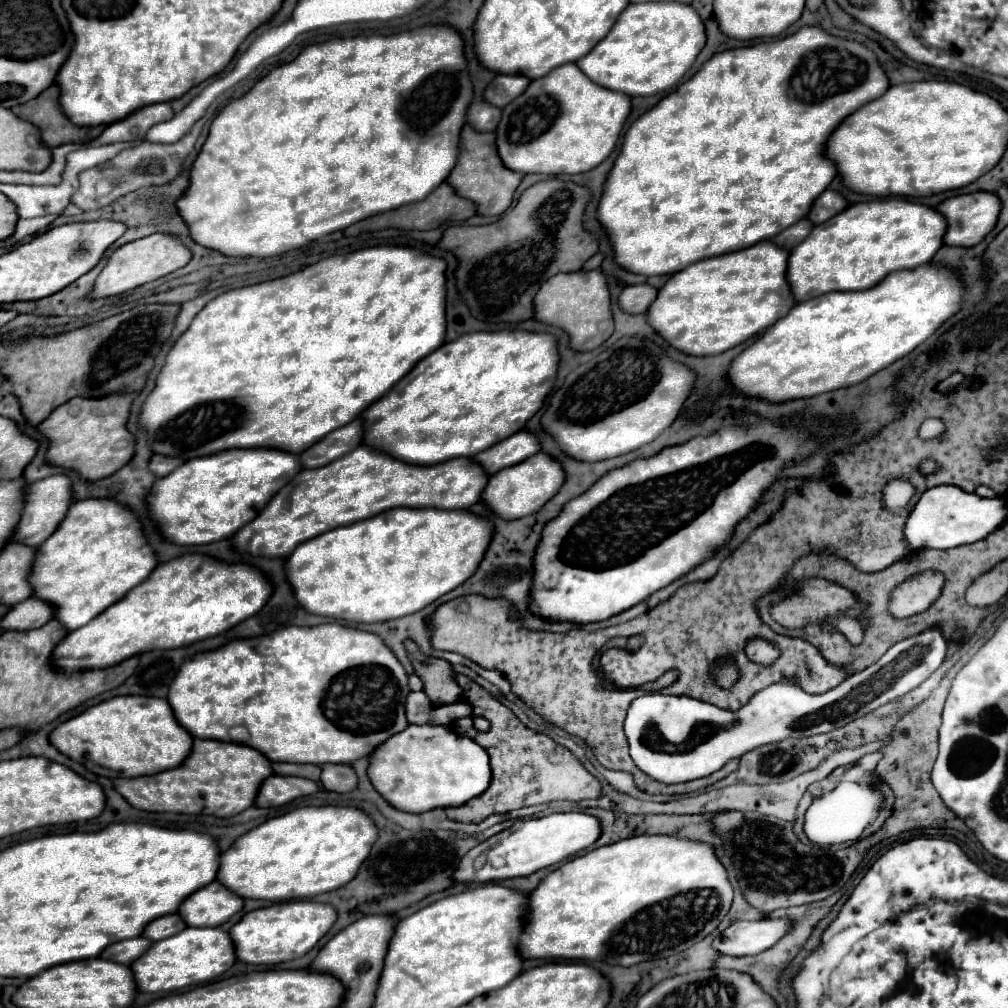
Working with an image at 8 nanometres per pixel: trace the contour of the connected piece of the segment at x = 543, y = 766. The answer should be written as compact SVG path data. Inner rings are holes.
M458 675L458 683L464 689L464 699L472 707L472 715L458 721L460 733L468 733L472 729L472 737L480 747L490 755L492 767L492 785L486 793L474 797L460 807L446 809L446 815L460 823L480 823L486 817L498 813L508 813L520 807L542 805L552 801L582 801L582 799L598 799L600 797L600 781L586 771L586 767L562 745L552 741L546 733L528 729L508 707L504 707L496 697L486 693L482 687L474 685L468 677ZM474 717L486 717L490 721L490 729L486 733L476 731L472 727Z

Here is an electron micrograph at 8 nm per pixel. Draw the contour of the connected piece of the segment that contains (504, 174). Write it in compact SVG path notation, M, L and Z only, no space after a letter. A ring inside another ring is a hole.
M464 125L460 133L458 163L446 179L446 183L452 185L460 197L470 199L476 205L476 215L500 215L502 211L506 211L512 203L514 189L524 177L502 165L496 153L494 139L496 139L494 133L476 133L474 129L470 129L470 125Z

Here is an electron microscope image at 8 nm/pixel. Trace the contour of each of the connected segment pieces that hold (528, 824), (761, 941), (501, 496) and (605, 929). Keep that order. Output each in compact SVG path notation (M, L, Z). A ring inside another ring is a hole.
M552 813L540 819L516 821L510 829L504 829L484 843L470 849L458 863L452 879L456 883L492 883L512 877L530 875L542 867L560 863L574 853L590 847L600 837L600 821L586 813Z
M736 921L712 941L712 949L728 957L756 955L784 937L784 921Z
M536 453L522 461L520 465L512 465L508 469L502 469L500 473L492 475L488 479L488 485L484 487L480 499L482 503L496 513L498 517L506 521L522 519L526 515L536 513L548 499L556 495L556 489L560 489L560 481L564 481L564 471L558 461L548 457L546 453Z
M638 835L638 837L630 837L606 847L598 847L590 853L584 853L580 857L574 857L570 861L566 861L562 867L550 871L536 889L530 891L528 895L528 913L524 913L522 919L522 931L518 935L518 949L520 949L520 957L522 959L576 959L576 961L604 961L608 965L622 965L622 967L632 967L636 963L642 961L652 961L652 959L662 959L662 957L670 957L676 955L688 947L692 947L694 943L702 941L706 935L710 935L720 921L724 919L724 915L728 913L730 905L732 905L732 897L734 891L728 883L726 877L726 869L722 867L722 863L716 859L714 849L708 843L700 843L700 841L678 841L674 837L648 837L648 835Z

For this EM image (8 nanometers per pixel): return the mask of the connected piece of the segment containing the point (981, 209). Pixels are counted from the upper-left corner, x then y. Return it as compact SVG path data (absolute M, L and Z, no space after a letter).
M966 193L966 195L954 195L944 199L940 205L934 207L940 215L946 219L946 233L944 233L944 245L960 245L960 247L972 247L980 243L996 225L998 213L1000 213L1000 199L992 193Z

